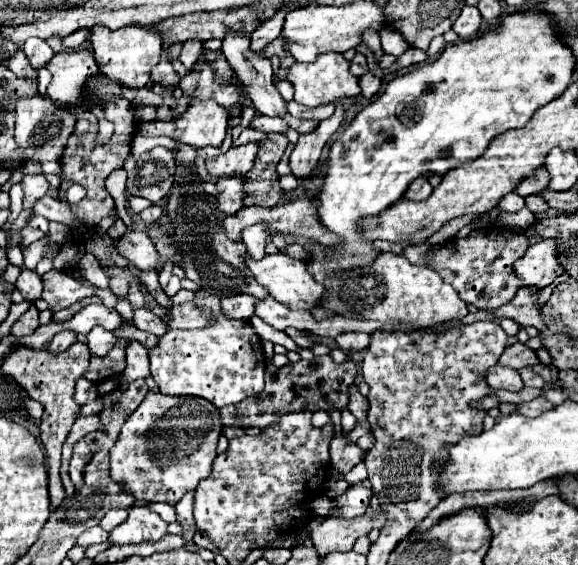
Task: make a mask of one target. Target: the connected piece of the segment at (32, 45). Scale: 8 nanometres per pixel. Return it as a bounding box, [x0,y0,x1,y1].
[22,37,54,71]

